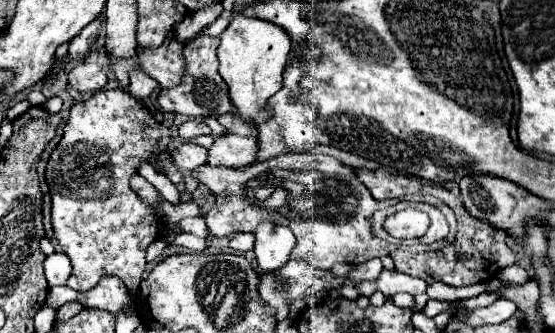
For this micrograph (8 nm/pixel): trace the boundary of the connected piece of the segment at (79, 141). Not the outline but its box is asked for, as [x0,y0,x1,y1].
[46,90,172,294]

